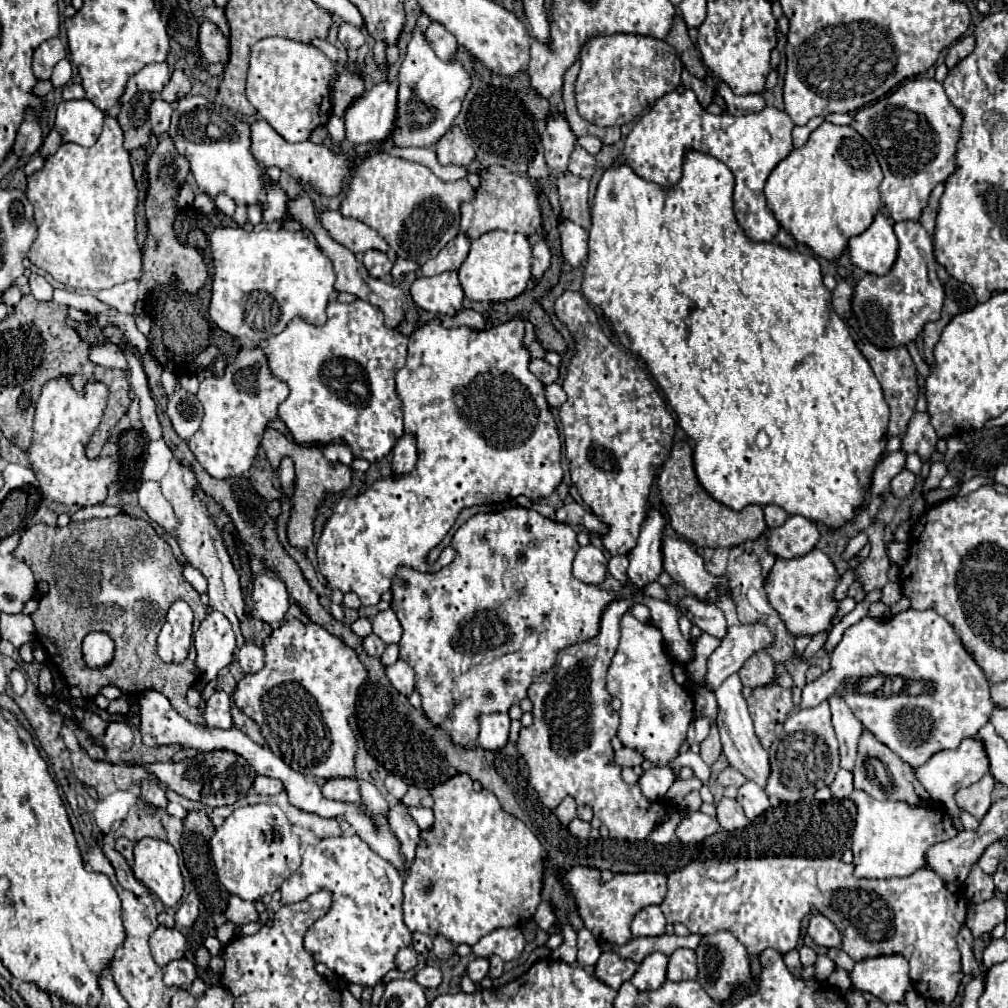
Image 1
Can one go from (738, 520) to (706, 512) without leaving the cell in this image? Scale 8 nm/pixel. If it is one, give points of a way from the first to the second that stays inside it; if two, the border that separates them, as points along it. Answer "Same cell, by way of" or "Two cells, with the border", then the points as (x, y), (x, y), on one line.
Same cell, by way of (722, 518)

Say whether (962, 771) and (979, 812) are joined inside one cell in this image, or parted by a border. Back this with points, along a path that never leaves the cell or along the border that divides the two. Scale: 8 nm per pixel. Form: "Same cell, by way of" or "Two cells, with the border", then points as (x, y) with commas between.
Two cells, with the border (961, 810), (955, 800), (956, 793), (964, 787), (977, 783), (989, 772)

